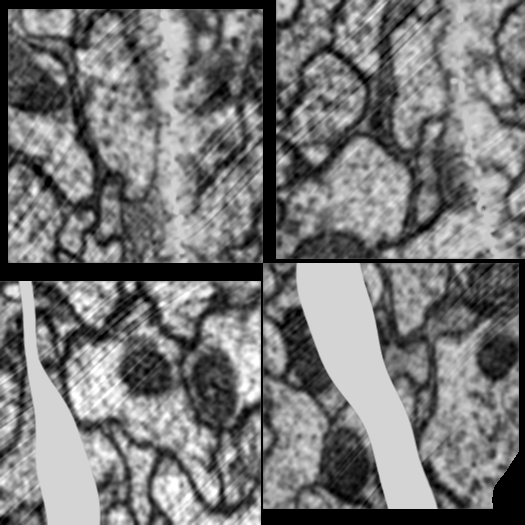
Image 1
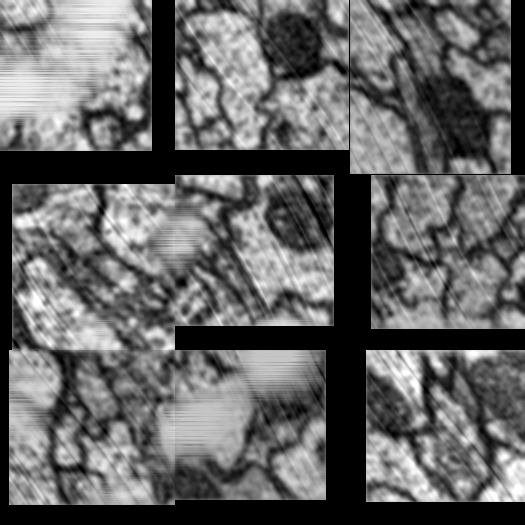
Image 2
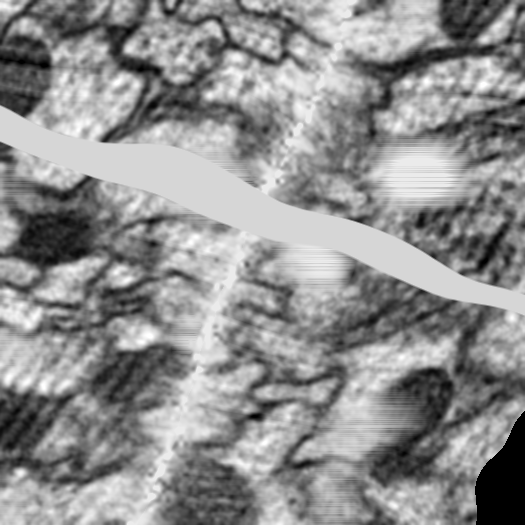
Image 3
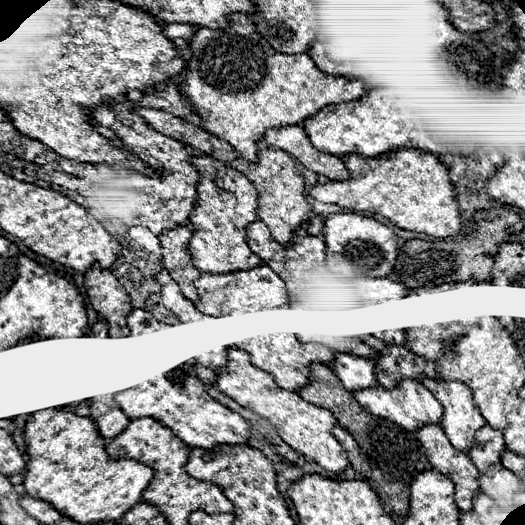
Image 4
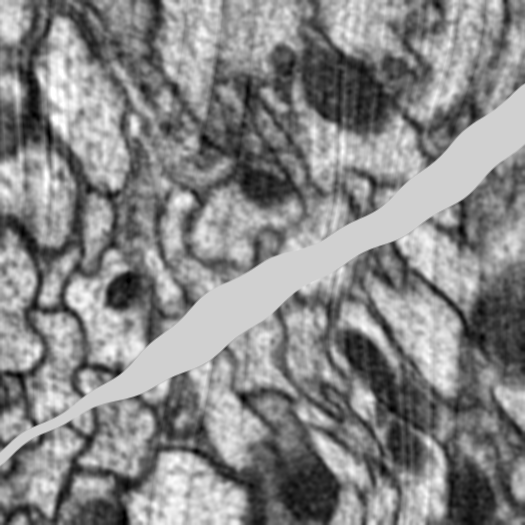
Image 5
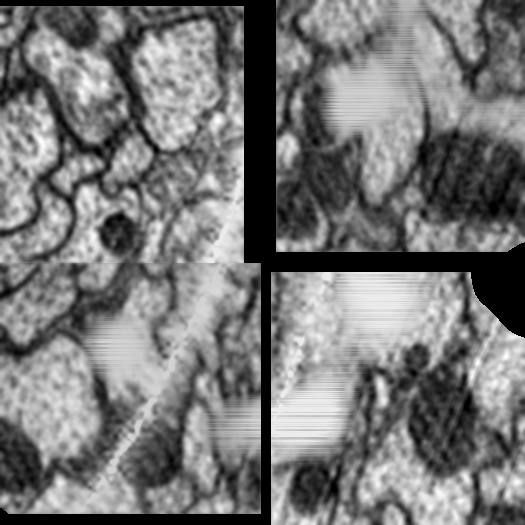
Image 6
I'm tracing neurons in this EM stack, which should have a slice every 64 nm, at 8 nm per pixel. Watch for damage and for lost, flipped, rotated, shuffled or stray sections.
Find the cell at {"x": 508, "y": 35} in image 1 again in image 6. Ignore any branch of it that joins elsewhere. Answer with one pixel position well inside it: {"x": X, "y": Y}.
{"x": 288, "y": 59}

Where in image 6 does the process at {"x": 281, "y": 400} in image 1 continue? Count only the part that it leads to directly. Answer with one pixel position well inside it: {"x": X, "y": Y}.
{"x": 292, "y": 225}

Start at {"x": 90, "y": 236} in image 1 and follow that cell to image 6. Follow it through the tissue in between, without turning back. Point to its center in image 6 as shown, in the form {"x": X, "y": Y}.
{"x": 105, "y": 234}

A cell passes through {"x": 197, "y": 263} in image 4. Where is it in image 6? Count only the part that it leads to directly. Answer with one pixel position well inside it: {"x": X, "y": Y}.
{"x": 302, "y": 501}

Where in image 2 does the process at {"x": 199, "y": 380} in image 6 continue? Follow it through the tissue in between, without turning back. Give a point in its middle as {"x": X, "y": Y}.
{"x": 457, "y": 30}

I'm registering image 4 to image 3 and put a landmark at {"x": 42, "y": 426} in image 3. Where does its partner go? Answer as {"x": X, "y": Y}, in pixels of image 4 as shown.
{"x": 511, "y": 272}

